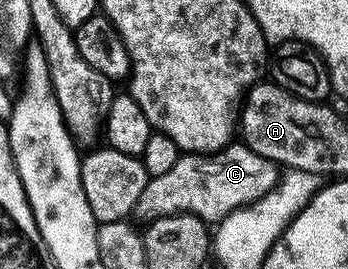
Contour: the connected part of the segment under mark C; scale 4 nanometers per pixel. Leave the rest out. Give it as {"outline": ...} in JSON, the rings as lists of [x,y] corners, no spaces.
{"outline":[[[231,143],[218,153],[182,153],[175,165],[164,175],[156,175],[147,180],[144,191],[138,200],[137,216],[149,223],[158,217],[167,217],[177,213],[191,213],[207,223],[223,221],[229,213],[243,209],[246,205],[268,195],[280,183],[280,169],[274,162],[256,155],[246,145]]]}

